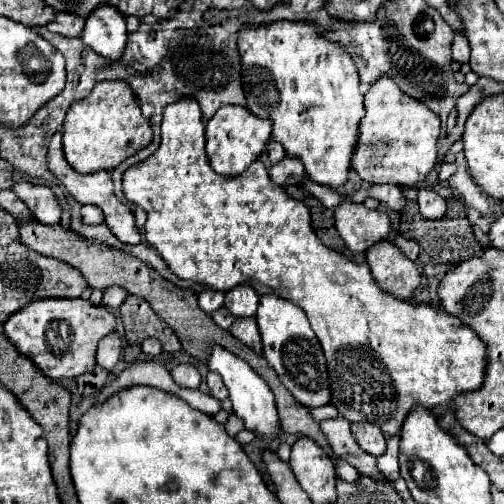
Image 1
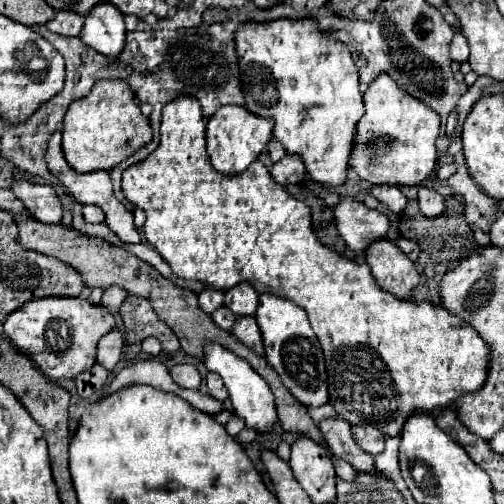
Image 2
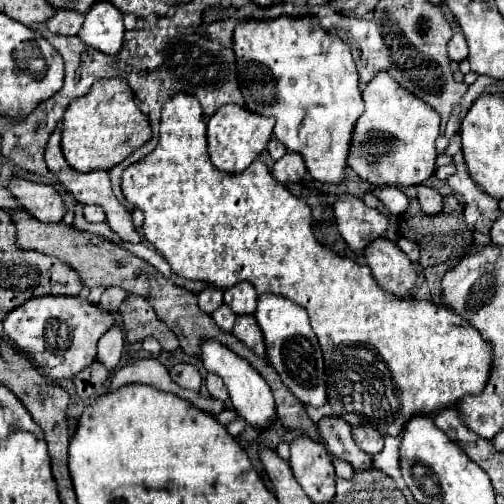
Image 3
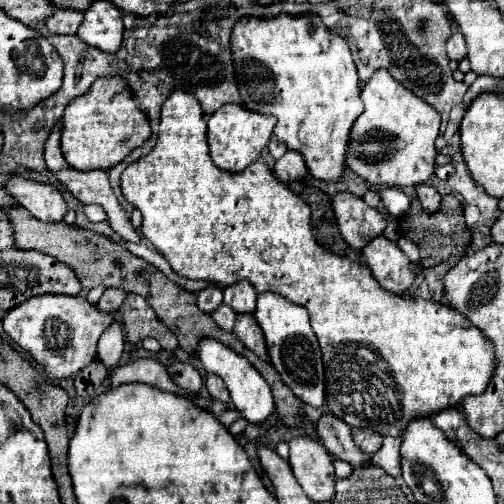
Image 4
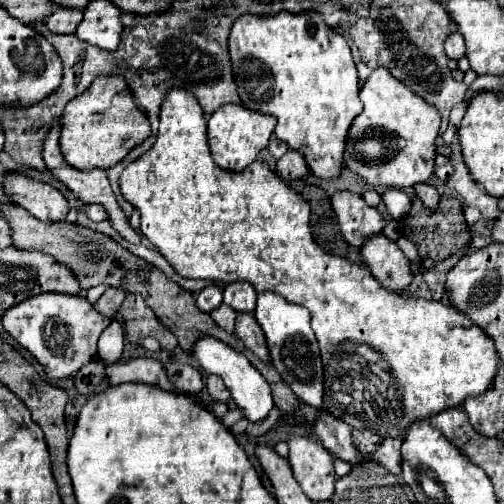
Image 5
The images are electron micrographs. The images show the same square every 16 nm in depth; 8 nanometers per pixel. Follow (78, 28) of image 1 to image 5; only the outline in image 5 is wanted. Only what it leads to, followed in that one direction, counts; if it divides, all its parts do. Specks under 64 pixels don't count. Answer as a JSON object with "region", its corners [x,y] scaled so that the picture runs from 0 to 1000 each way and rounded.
{"region":[[[115,16],[103,32],[91,36],[91,52],[107,67],[147,67],[163,44],[163,24],[147,16]]]}

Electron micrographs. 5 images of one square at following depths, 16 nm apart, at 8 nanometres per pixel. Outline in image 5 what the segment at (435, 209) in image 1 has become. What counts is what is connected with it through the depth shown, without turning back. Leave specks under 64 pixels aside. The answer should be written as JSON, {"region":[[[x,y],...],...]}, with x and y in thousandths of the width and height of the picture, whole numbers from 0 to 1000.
{"region":[[[825,365],[821,373],[825,373],[825,385],[829,385],[829,393],[837,397],[841,413],[849,413],[849,417],[865,417],[865,413],[869,413],[873,385],[865,381],[861,369],[853,369],[853,365]]]}

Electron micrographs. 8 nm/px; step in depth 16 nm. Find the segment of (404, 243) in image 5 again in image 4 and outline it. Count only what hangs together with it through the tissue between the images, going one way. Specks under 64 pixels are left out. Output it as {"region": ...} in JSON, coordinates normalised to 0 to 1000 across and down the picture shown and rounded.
{"region":[[[794,472],[786,484],[790,484],[790,492],[794,492],[821,524],[829,520],[829,488],[825,488],[821,480],[813,480],[810,472]]]}

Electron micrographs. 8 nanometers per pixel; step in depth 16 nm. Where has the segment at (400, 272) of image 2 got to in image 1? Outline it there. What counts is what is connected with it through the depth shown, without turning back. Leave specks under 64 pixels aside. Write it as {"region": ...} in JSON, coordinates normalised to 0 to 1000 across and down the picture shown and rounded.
{"region":[[[762,476],[762,484],[746,484],[746,492],[730,500],[726,520],[738,536],[742,556],[762,579],[794,595],[817,591],[837,544],[829,528],[817,516],[810,516],[778,480]]]}

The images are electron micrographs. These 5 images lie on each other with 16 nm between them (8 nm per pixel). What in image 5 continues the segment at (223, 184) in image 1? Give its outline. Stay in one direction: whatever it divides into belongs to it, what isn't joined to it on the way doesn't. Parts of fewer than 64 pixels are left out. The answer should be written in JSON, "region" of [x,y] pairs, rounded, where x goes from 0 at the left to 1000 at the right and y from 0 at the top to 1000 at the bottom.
{"region":[[[341,175],[333,183],[333,190],[321,206],[321,218],[317,218],[317,258],[313,258],[310,286],[298,302],[290,302],[270,321],[262,321],[246,333],[246,341],[238,349],[238,377],[242,377],[242,389],[266,413],[278,417],[282,464],[310,488],[310,496],[337,520],[337,528],[357,548],[425,556],[437,563],[460,563],[460,560],[492,556],[508,571],[508,579],[544,579],[544,583],[563,587],[571,599],[583,599],[583,603],[611,611],[615,631],[619,631],[619,655],[631,671],[635,698],[639,698],[639,722],[643,722],[643,806],[655,813],[659,825],[683,833],[694,849],[738,849],[738,857],[746,857],[758,869],[766,869],[766,865],[798,869],[806,849],[817,837],[837,833],[837,829],[853,829],[853,825],[873,821],[877,813],[889,813],[889,810],[905,810],[921,798],[921,790],[952,786],[952,782],[960,782],[960,774],[968,774],[968,762],[976,762],[976,746],[984,742],[984,730],[988,730],[984,687],[976,683],[976,675],[968,675],[968,667],[960,667],[960,659],[952,651],[944,651],[937,639],[929,639],[921,623],[905,619],[905,611],[897,611],[881,599],[861,599],[861,595],[841,595],[841,591],[806,591],[806,587],[794,587],[786,579],[770,579],[766,571],[754,567],[754,560],[718,524],[706,524],[706,520],[694,520],[687,512],[643,500],[623,480],[619,460],[615,460],[615,409],[611,409],[611,401],[595,385],[587,385],[575,369],[567,369],[563,357],[556,357],[532,333],[532,325],[508,317],[484,341],[452,341],[452,337],[433,333],[417,310],[417,294],[409,282],[409,230],[405,230],[393,198],[377,183],[349,179],[349,175]]]}

